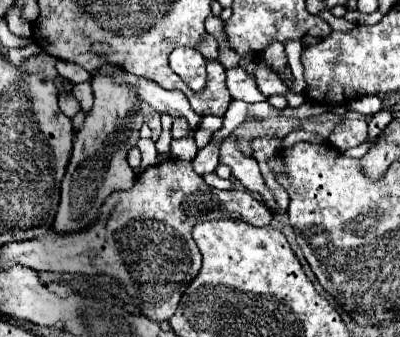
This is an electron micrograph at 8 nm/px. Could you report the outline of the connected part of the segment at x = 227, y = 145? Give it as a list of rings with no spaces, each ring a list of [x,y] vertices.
[[[233,137],[223,139],[219,161],[221,161],[223,165],[229,165],[229,167],[231,167],[233,177],[239,179],[247,191],[261,195],[261,201],[263,201],[263,203],[265,203],[273,213],[277,211],[275,195],[273,195],[273,191],[265,185],[257,161],[255,161],[253,157],[245,157],[245,155],[237,149]]]

